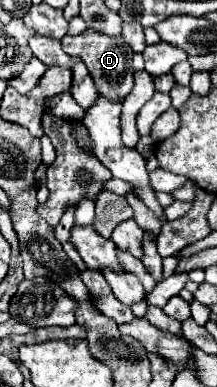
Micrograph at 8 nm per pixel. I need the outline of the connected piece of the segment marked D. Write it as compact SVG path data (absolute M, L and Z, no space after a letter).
M88 29L80 35L66 35L62 39L62 49L70 55L76 55L80 57L88 71L92 73L94 77L94 83L98 87L98 93L106 95L108 99L118 99L118 97L126 97L130 93L130 89L134 87L134 79L132 79L132 73L134 73L134 67L132 67L132 51L130 47L126 45L126 41L122 37L110 37L106 33L100 33L100 31L94 31L94 29Z

